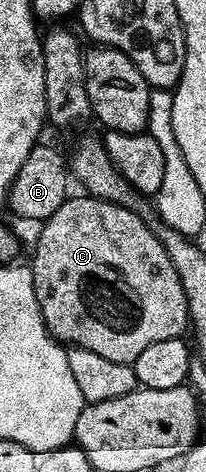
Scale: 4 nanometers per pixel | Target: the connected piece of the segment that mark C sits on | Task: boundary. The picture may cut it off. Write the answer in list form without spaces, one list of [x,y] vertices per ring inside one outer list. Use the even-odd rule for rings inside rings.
[[[68,197],[67,201],[61,204],[61,208],[57,208],[57,212],[53,212],[53,216],[49,216],[42,223],[43,231],[40,232],[39,239],[35,242],[35,255],[29,259],[29,265],[33,272],[33,288],[37,292],[37,304],[41,308],[41,316],[45,320],[47,331],[51,333],[56,342],[66,344],[71,348],[80,346],[89,352],[97,352],[97,356],[105,356],[105,360],[134,364],[137,356],[141,356],[141,352],[145,352],[145,348],[149,348],[149,344],[157,344],[157,340],[178,338],[184,333],[183,329],[188,329],[187,297],[183,291],[181,280],[177,276],[177,268],[173,268],[173,260],[169,260],[161,240],[157,240],[157,236],[153,236],[153,232],[142,218],[137,217],[132,210],[126,210],[124,206],[118,206],[100,198],[82,197]]]

